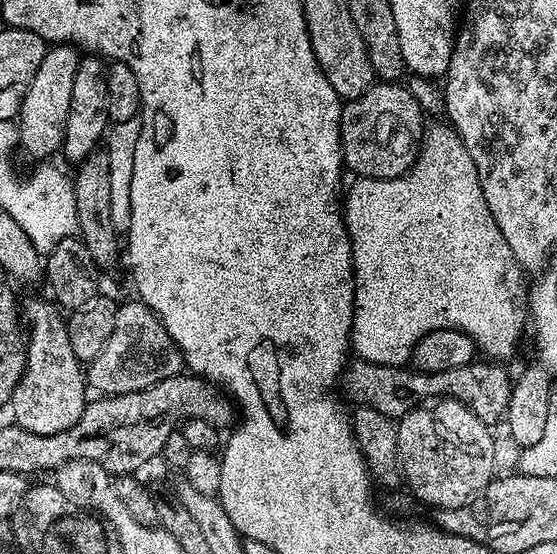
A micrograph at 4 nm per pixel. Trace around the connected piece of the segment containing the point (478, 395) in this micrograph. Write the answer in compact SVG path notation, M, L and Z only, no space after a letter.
M352 359L342 374L343 396L349 402L360 401L356 403L363 408L373 409L393 419L404 417L411 409L419 409L421 405L437 399L461 401L470 412L478 415L478 419L482 419L484 425L496 427L499 421L501 424L505 420L514 384L513 378L508 378L507 371L500 365L503 364L492 359L477 359L466 367L454 367L450 371L417 373L411 367Z

